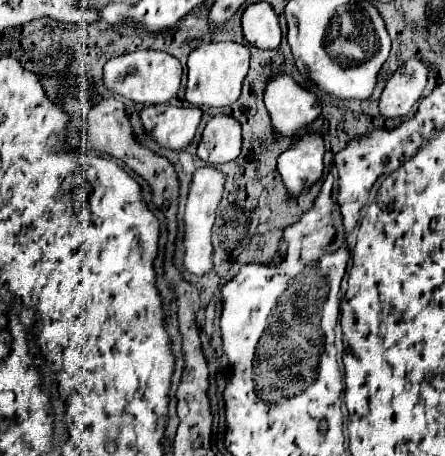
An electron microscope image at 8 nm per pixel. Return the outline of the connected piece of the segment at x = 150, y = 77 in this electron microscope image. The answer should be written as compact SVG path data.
M134 51L134 53L114 57L104 65L106 87L122 97L128 97L144 105L168 103L178 93L180 79L182 79L180 61L174 55L164 53L164 51Z

